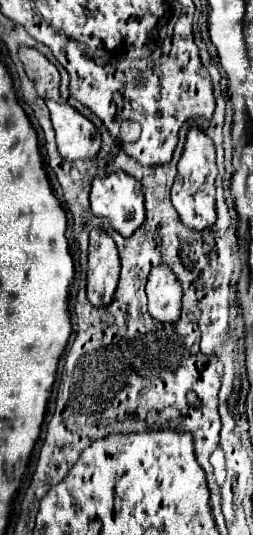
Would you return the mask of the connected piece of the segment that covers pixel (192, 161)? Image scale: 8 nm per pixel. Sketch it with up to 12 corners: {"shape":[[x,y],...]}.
{"shape":[[190,129],[172,205],[198,233],[216,223],[214,143]]}

